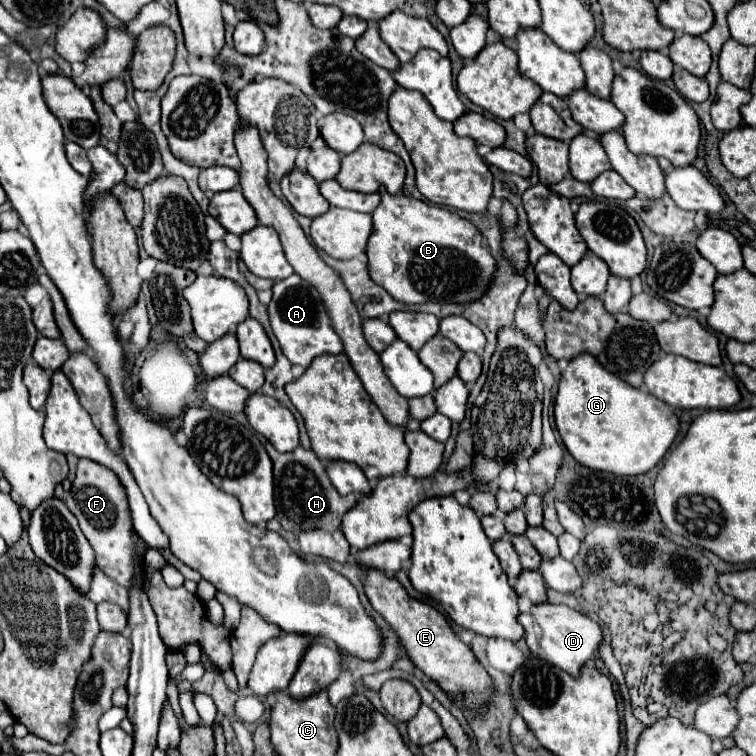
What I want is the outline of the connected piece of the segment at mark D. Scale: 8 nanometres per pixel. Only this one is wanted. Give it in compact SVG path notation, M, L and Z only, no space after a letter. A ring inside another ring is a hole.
M534 604L528 612L518 614L518 622L526 630L526 644L532 654L540 656L542 660L566 670L572 676L580 674L584 664L592 664L598 658L598 644L602 640L600 626L590 620L588 616L564 606L564 604Z

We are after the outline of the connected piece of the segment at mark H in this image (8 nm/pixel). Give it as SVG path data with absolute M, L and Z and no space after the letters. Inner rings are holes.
M266 442L264 448L274 464L274 496L276 496L276 508L280 512L282 528L294 534L314 528L326 528L326 530L340 528L342 516L358 500L356 494L340 496L326 474L324 462L312 450L304 450L302 446L298 446L292 452L282 454L270 442Z

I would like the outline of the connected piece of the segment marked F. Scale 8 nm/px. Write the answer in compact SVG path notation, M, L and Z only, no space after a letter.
M80 458L72 490L66 496L66 506L78 518L80 530L84 532L86 540L94 550L96 564L114 582L122 584L124 588L130 588L130 584L136 582L136 574L140 570L140 566L136 566L138 562L134 554L140 540L132 532L132 518L128 510L126 490L122 490L118 476L110 468L94 464L88 458Z

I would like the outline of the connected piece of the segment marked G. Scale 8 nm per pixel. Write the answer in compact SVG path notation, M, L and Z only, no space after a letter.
M588 352L568 362L554 402L556 430L568 452L582 466L636 476L656 466L678 434L678 418L670 406L606 372Z

